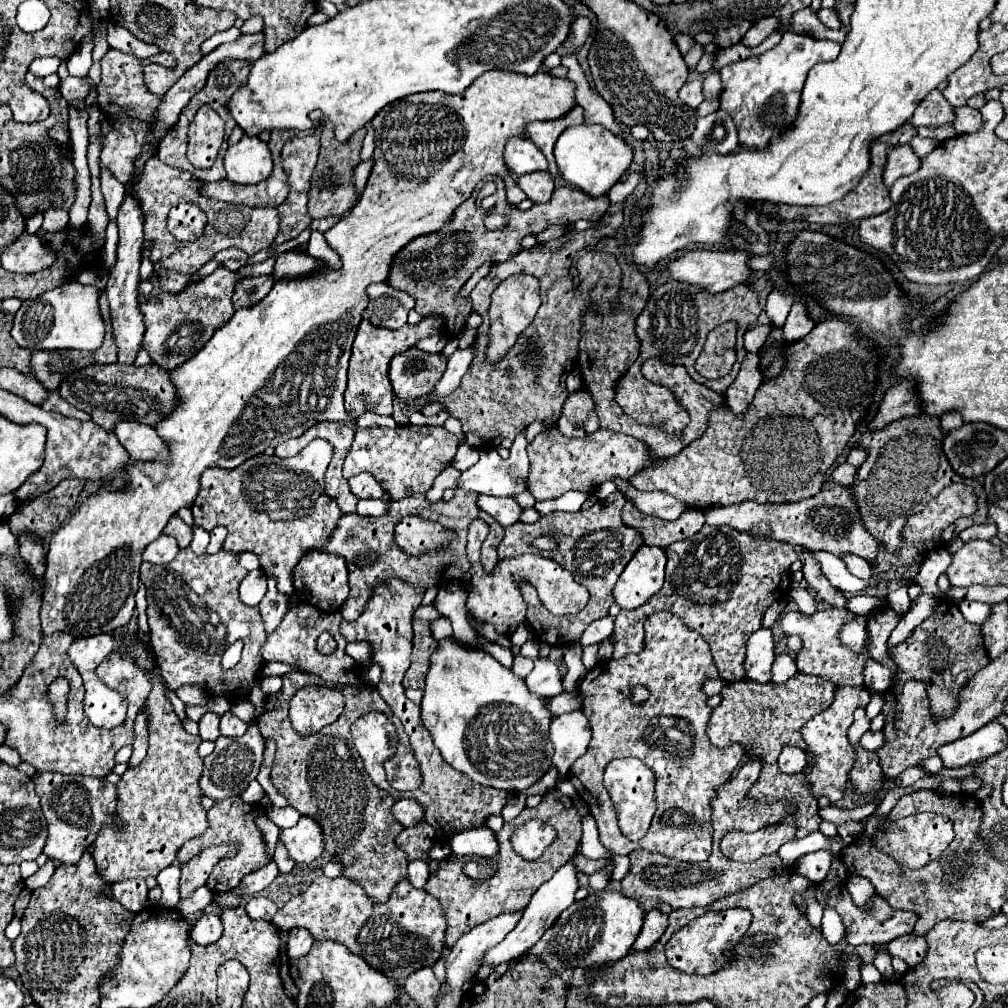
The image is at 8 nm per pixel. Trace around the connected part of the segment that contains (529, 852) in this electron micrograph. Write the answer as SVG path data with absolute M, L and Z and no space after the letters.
M527 820L523 826L519 826L513 836L511 836L511 844L513 850L525 858L525 860L537 860L545 848L555 842L557 832L551 824L543 822L543 820Z

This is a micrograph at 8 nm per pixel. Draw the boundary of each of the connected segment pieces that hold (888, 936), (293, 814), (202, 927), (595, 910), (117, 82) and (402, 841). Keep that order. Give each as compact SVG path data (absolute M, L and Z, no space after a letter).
M817 884L817 890L815 890L815 898L821 906L829 906L829 908L835 908L839 912L839 916L843 918L843 924L847 928L847 934L845 934L845 940L851 944L851 946L859 946L859 944L875 944L875 946L881 946L881 944L887 944L903 934L911 934L913 926L915 926L915 920L917 916L913 912L905 912L905 910L895 910L891 908L885 900L881 900L881 896L875 896L871 906L873 906L873 912L867 914L863 910L859 910L853 902L851 902L851 896L847 892L847 886L835 886L827 896L823 892L823 884Z
M269 808L267 810L267 816L279 826L279 828L291 828L291 826L295 826L297 822L299 822L299 818L301 818L301 814L297 814L297 810L293 810L293 808Z
M203 914L191 930L191 938L199 946L209 946L217 942L223 934L223 924L217 914Z
M591 892L585 900L573 902L529 952L545 960L545 964L557 974L565 970L569 972L577 966L589 968L595 964L613 964L625 958L629 948L633 948L643 926L643 916L643 908L621 892Z
M109 50L101 60L103 74L101 74L101 84L97 88L101 110L105 110L105 112L123 112L129 118L137 118L137 120L149 122L153 118L159 102L163 100L163 96L153 96L143 84L143 68L149 62L153 62L153 60L151 58L139 60L133 54L121 54L119 50Z
M421 822L413 828L405 828L397 838L397 846L409 856L409 860L417 860L417 858L427 860L431 872L435 872L437 864L439 864L435 860L429 860L429 856L427 856L429 848L433 844L435 844L435 830L425 822Z

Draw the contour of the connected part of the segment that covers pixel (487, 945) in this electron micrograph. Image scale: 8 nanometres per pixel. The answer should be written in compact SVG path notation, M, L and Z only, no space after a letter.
M523 910L499 914L489 922L475 926L471 932L467 932L465 936L461 936L461 940L455 942L455 946L445 958L447 984L441 988L441 996L445 988L463 988L469 974L475 972L477 966L481 964L483 954L493 946L497 946L497 942L501 942L501 938L505 938L505 934L509 934L509 930L517 926L521 914Z

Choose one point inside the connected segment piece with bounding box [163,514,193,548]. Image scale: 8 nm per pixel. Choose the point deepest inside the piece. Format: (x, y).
(177, 528)

